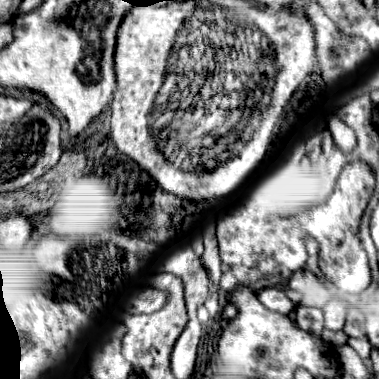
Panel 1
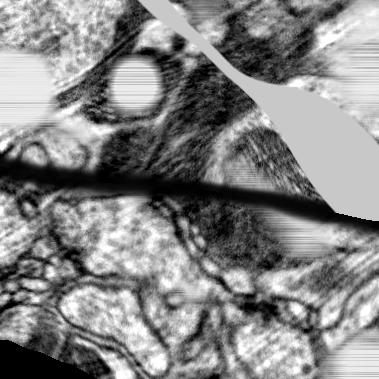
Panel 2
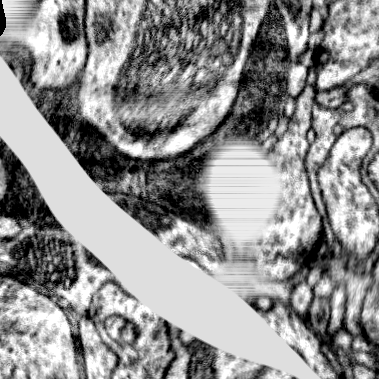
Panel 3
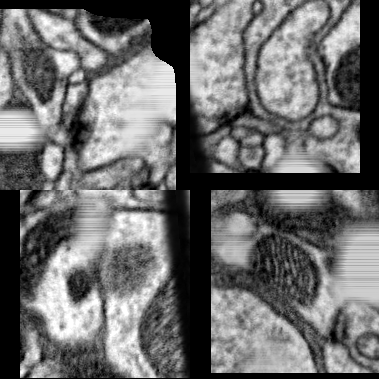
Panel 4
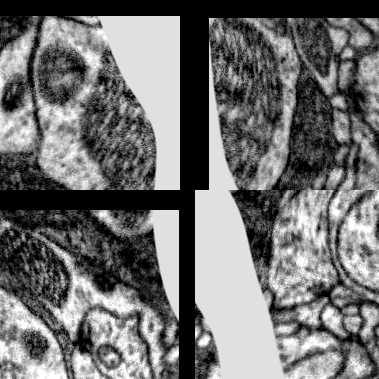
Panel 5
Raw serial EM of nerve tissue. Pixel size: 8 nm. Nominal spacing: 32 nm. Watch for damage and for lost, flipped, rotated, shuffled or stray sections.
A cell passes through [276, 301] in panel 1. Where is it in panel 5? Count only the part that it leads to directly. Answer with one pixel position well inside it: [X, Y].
[331, 317]

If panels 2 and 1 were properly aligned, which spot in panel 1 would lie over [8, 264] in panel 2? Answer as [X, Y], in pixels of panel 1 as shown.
[309, 341]

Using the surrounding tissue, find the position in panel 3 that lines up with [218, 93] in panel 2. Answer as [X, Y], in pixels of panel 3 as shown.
[87, 158]

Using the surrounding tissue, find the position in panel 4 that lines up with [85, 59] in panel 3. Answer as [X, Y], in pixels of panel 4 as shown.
[103, 304]

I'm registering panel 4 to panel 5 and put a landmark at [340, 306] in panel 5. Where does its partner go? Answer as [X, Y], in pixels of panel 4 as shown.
[241, 137]

